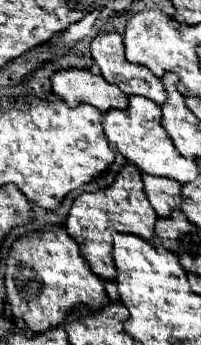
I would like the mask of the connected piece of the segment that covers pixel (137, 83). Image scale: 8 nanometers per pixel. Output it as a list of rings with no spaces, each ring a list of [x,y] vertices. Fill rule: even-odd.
[[[101,32],[91,42],[91,56],[109,84],[119,86],[127,96],[145,96],[157,104],[167,100],[165,88],[145,66],[127,62],[123,50],[123,36],[115,32]]]

